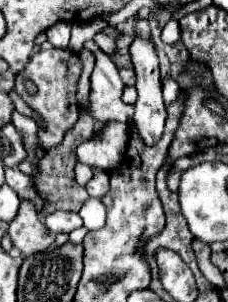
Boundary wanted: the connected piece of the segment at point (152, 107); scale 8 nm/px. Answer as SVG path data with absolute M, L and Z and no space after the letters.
M135 36L131 46L129 46L129 52L131 52L131 62L133 62L133 68L137 72L137 92L139 92L139 98L135 102L135 116L133 116L133 122L139 130L139 134L143 136L145 144L155 144L161 140L163 136L163 130L165 130L165 118L167 118L167 112L165 112L165 104L163 104L163 96L161 96L161 76L159 76L159 58L157 58L157 52L155 52L155 44L151 40L145 40L141 36Z

